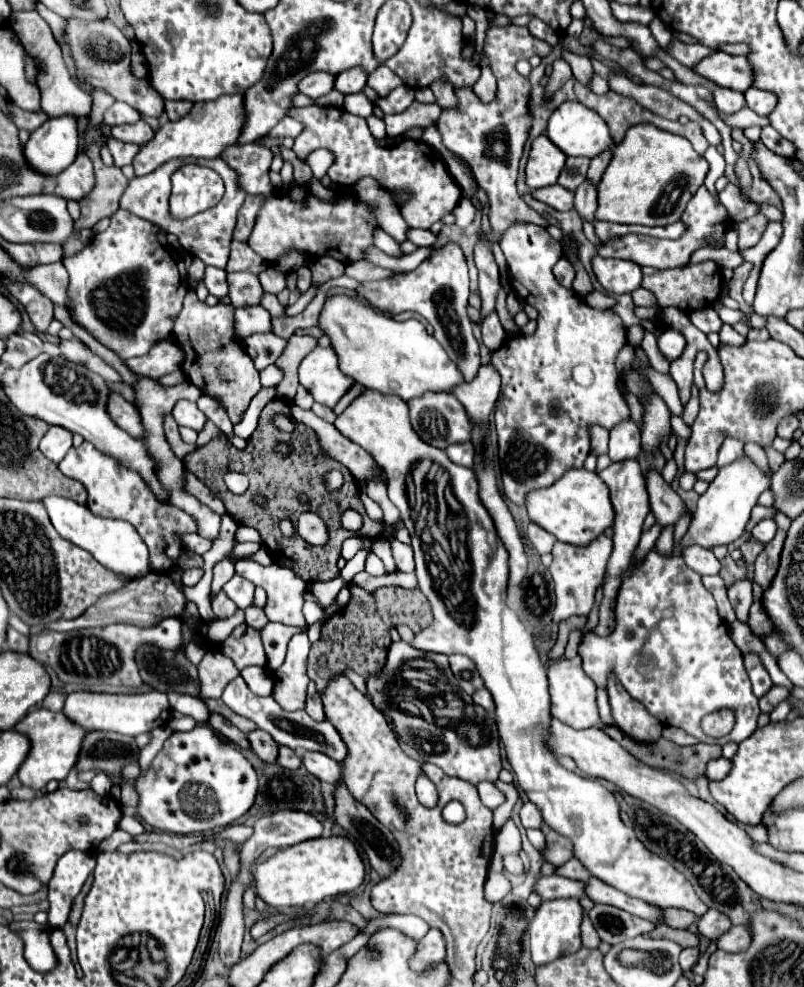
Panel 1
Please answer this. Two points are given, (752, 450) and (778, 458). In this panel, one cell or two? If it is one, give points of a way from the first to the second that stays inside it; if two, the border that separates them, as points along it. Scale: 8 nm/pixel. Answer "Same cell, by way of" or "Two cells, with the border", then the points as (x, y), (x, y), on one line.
Two cells, with the border (764, 448), (766, 455), (768, 457), (769, 467), (772, 471)

